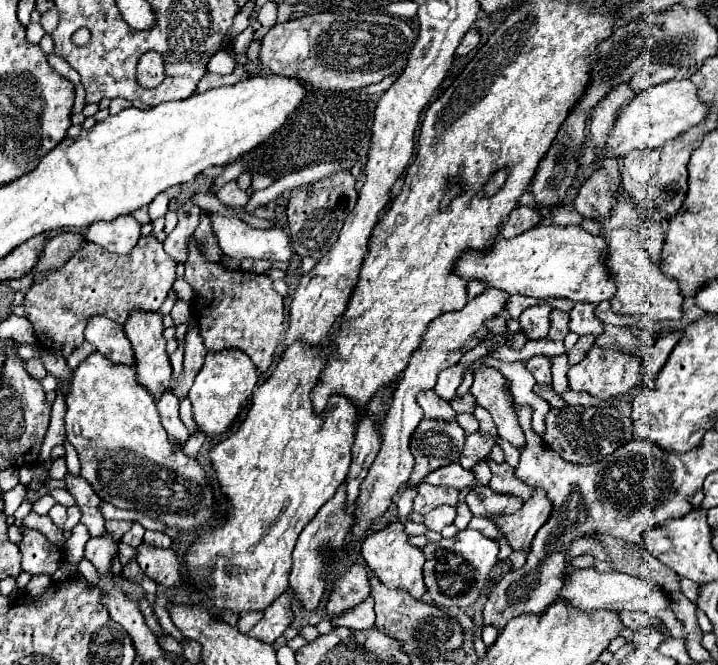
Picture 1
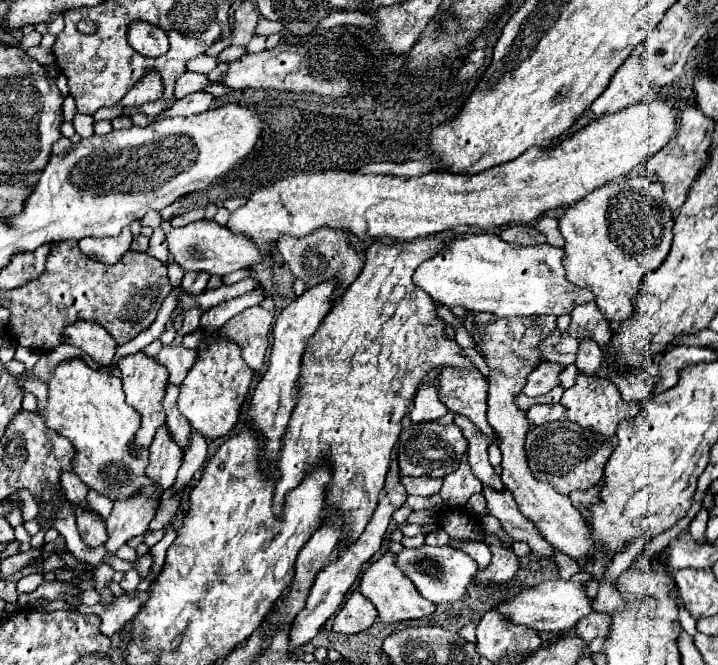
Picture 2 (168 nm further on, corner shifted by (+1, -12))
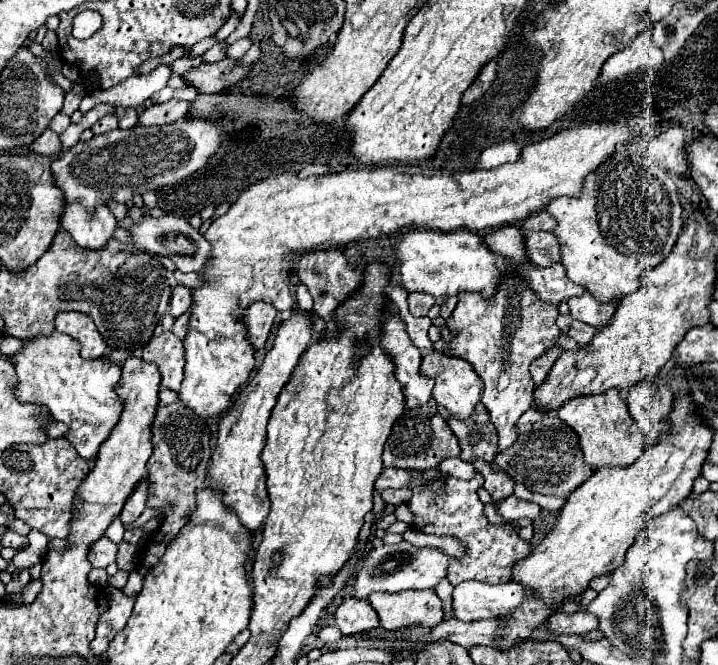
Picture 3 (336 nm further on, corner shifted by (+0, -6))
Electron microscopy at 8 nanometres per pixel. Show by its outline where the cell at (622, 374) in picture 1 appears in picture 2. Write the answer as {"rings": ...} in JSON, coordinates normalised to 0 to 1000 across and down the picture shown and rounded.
{"rings":[[[804,565],[804,577],[798,583],[790,583],[781,611],[787,614],[787,629],[798,638],[806,638],[809,644],[818,644],[823,650],[831,650],[843,659],[851,659],[868,632],[879,632],[887,626],[893,608],[873,608],[865,598],[865,589],[857,583],[857,577],[845,568],[834,565]]]}

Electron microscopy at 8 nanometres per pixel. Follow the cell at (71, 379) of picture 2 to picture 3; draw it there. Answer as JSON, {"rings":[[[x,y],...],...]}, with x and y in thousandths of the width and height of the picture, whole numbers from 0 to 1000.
{"rings":[[[84,499],[47,508],[19,532],[17,544],[25,562],[25,595],[31,605],[64,611],[78,632],[95,641],[92,659],[106,680],[117,692],[131,695],[139,671],[173,620],[173,602],[162,592],[167,550],[148,541],[117,541],[111,535],[111,514]]]}

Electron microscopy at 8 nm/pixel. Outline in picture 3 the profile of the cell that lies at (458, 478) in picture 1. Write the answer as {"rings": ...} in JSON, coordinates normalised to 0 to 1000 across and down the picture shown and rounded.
{"rings":[[[535,704],[529,719],[524,722],[524,737],[532,740],[538,734],[568,734],[574,725],[574,716],[568,707],[554,704]]]}

